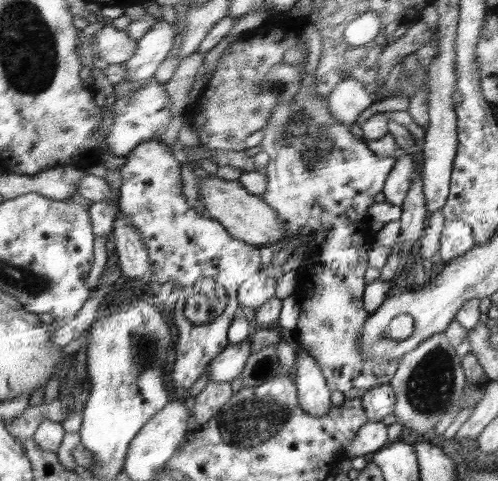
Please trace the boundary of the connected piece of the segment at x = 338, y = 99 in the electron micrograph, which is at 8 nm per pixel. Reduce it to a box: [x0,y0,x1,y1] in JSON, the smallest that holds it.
[327,78,375,127]

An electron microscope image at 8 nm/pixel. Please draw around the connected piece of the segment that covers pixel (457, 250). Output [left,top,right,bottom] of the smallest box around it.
[438,220,474,263]

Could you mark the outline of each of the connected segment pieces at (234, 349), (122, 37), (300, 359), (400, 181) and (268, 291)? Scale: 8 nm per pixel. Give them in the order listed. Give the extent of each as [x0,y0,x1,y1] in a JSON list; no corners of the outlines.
[[209,340,251,382],[94,20,137,65],[292,347,334,416],[383,152,416,207],[238,273,276,308]]

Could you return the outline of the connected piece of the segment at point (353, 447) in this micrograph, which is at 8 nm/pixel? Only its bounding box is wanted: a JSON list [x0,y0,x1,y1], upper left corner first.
[346,421,389,460]

